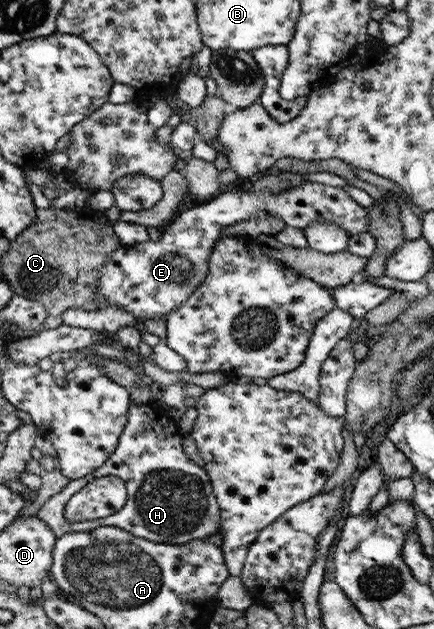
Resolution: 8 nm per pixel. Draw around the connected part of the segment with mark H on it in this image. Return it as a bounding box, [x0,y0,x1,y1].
[36,402,220,545]

